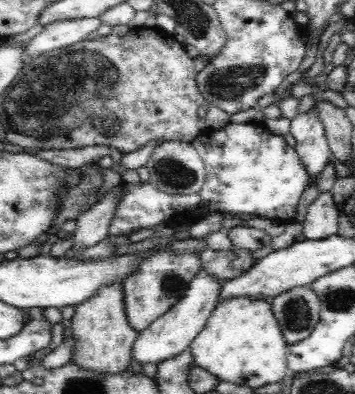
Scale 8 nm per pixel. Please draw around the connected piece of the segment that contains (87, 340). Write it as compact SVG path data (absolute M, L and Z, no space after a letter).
M123 279L103 283L83 303L74 306L71 320L70 328L75 340L71 360L96 372L120 372L129 367L132 347L139 333L134 330L126 316Z

